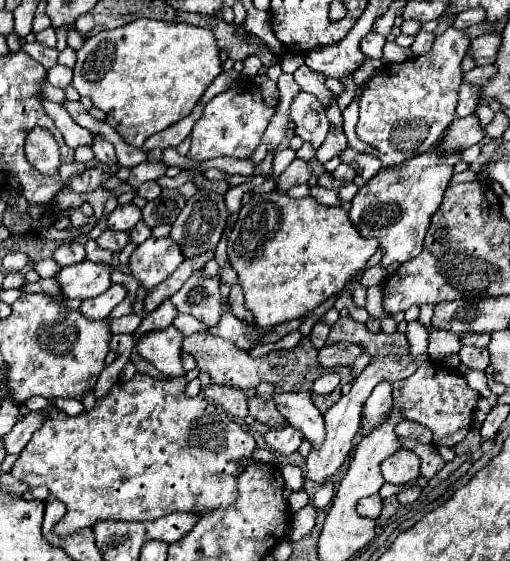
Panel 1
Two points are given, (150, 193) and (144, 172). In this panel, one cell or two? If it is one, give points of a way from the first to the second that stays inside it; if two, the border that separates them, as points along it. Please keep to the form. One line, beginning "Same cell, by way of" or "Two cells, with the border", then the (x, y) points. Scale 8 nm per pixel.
Two cells, with the border (137, 188), (140, 187), (140, 185), (147, 183), (148, 181), (156, 180)

